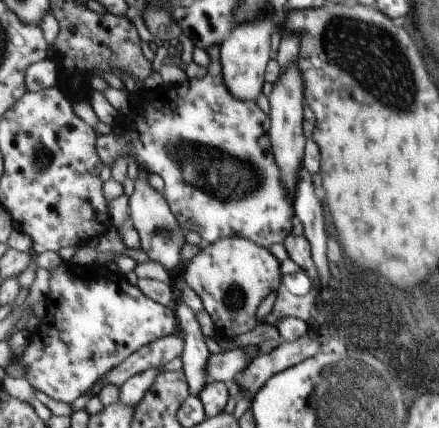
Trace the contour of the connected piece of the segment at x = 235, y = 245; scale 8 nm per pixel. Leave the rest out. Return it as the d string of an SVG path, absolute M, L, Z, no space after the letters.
M223 237L214 243L200 249L198 254L189 259L190 262L183 269L185 285L188 286L200 298L202 307L210 316L213 325L219 326L224 335L234 337L240 333L246 333L254 327L254 311L258 303L270 293L276 291L280 283L280 274L276 259L266 251L264 246L256 245L255 242L243 237Z

